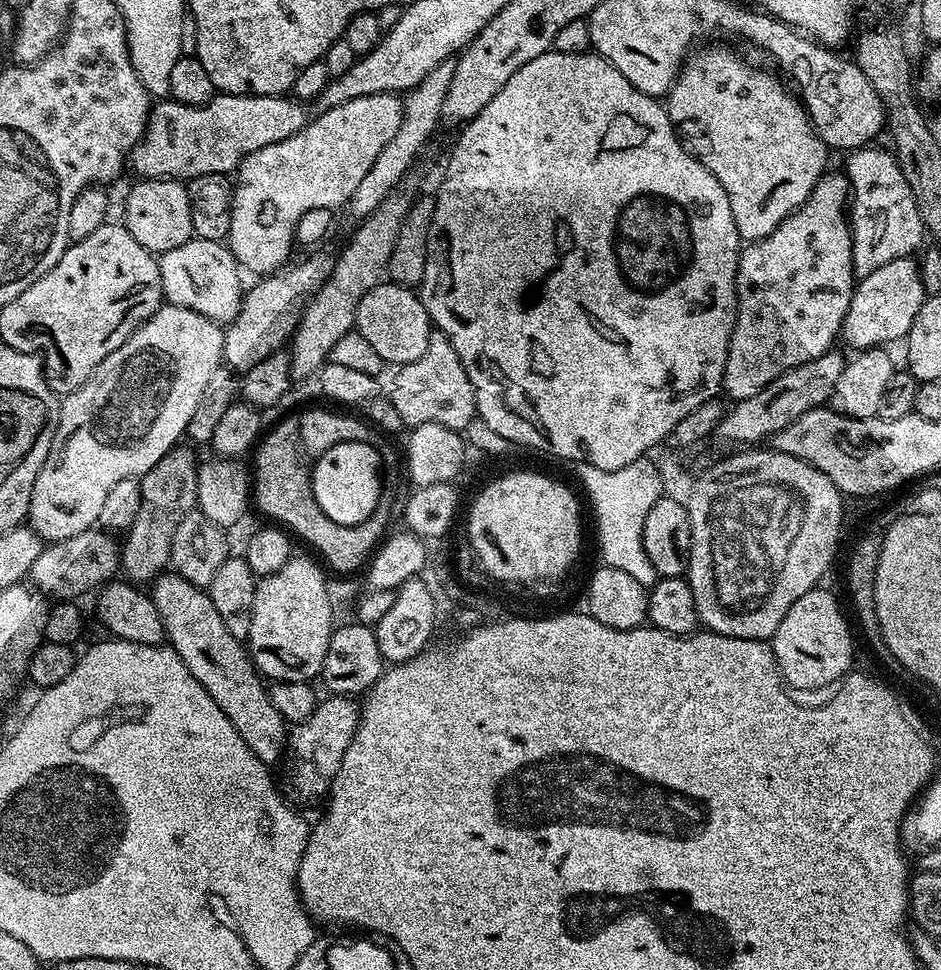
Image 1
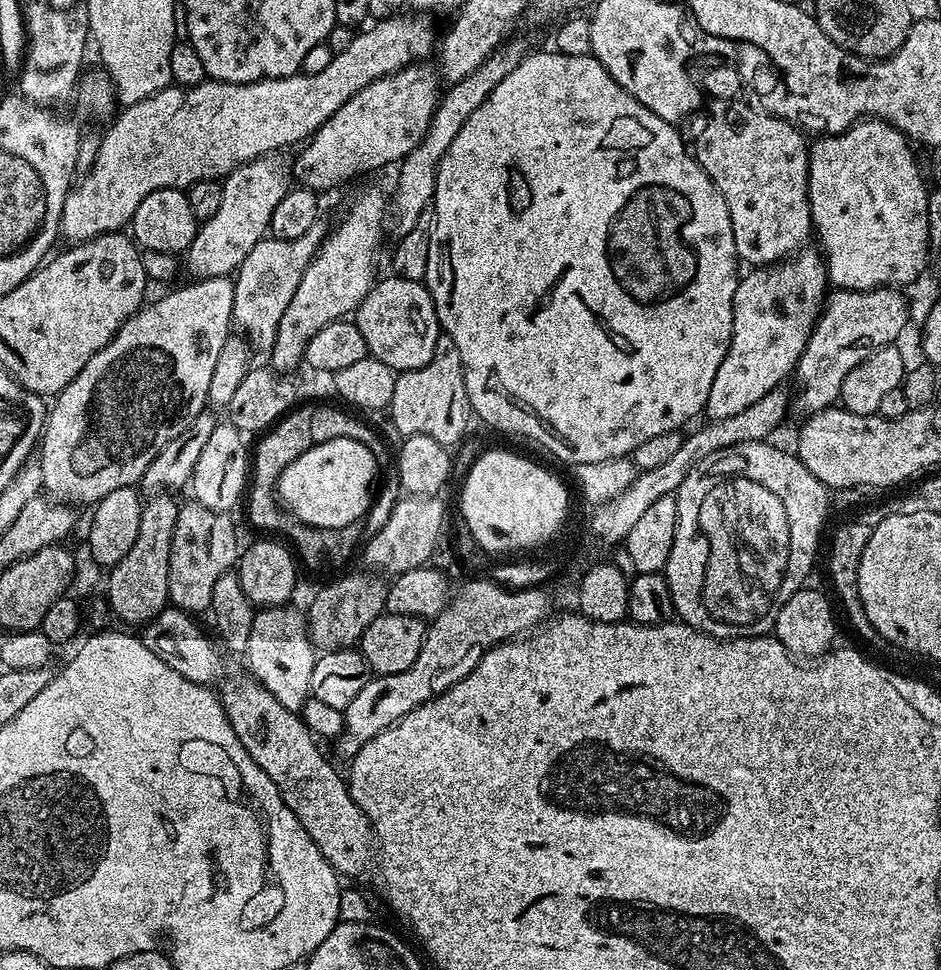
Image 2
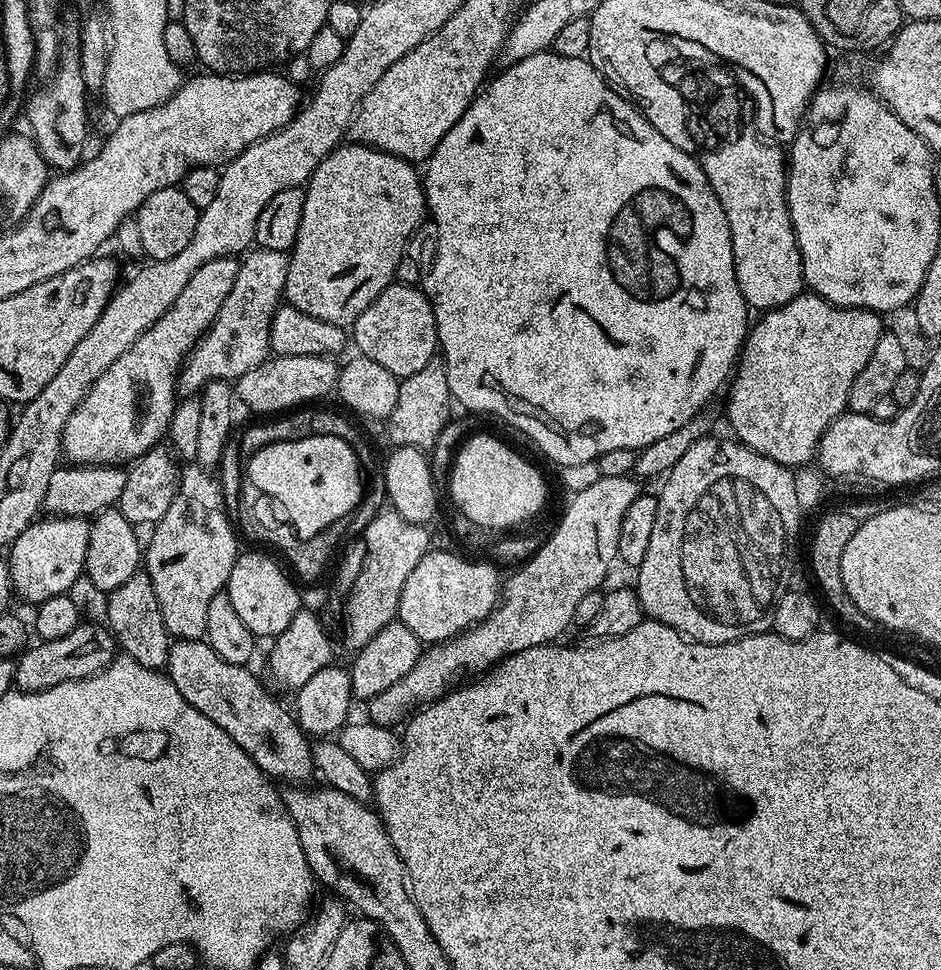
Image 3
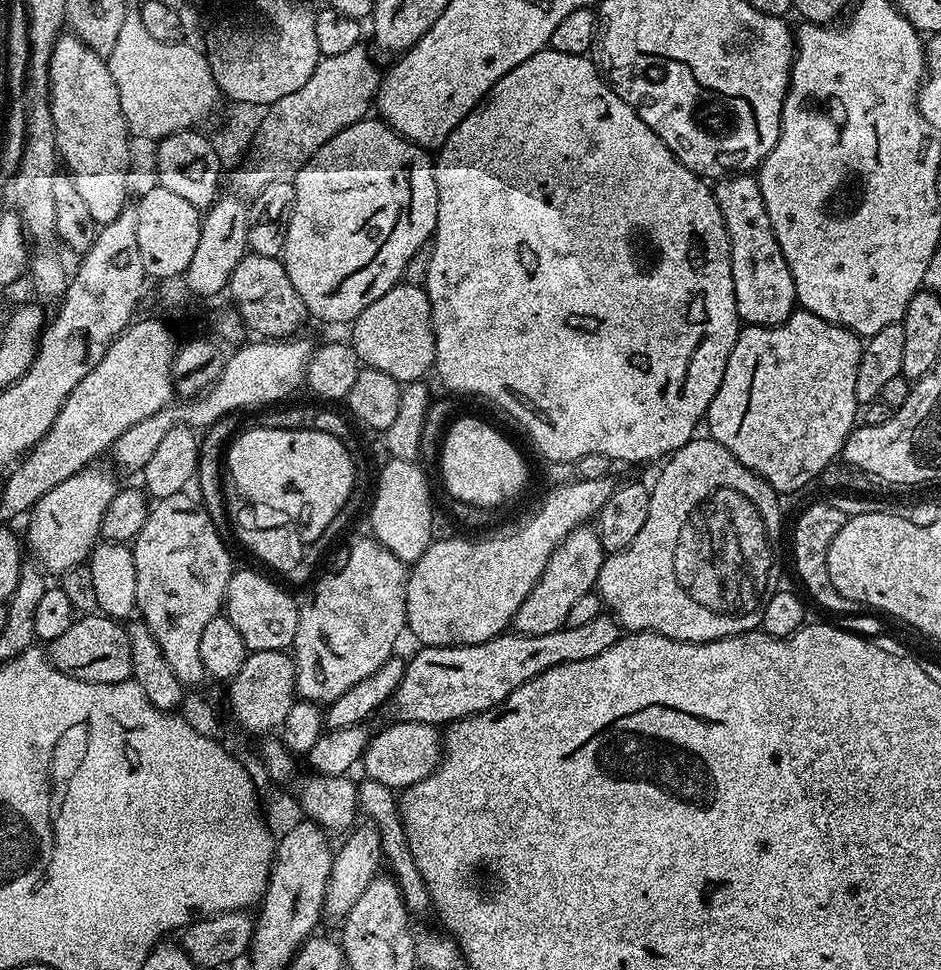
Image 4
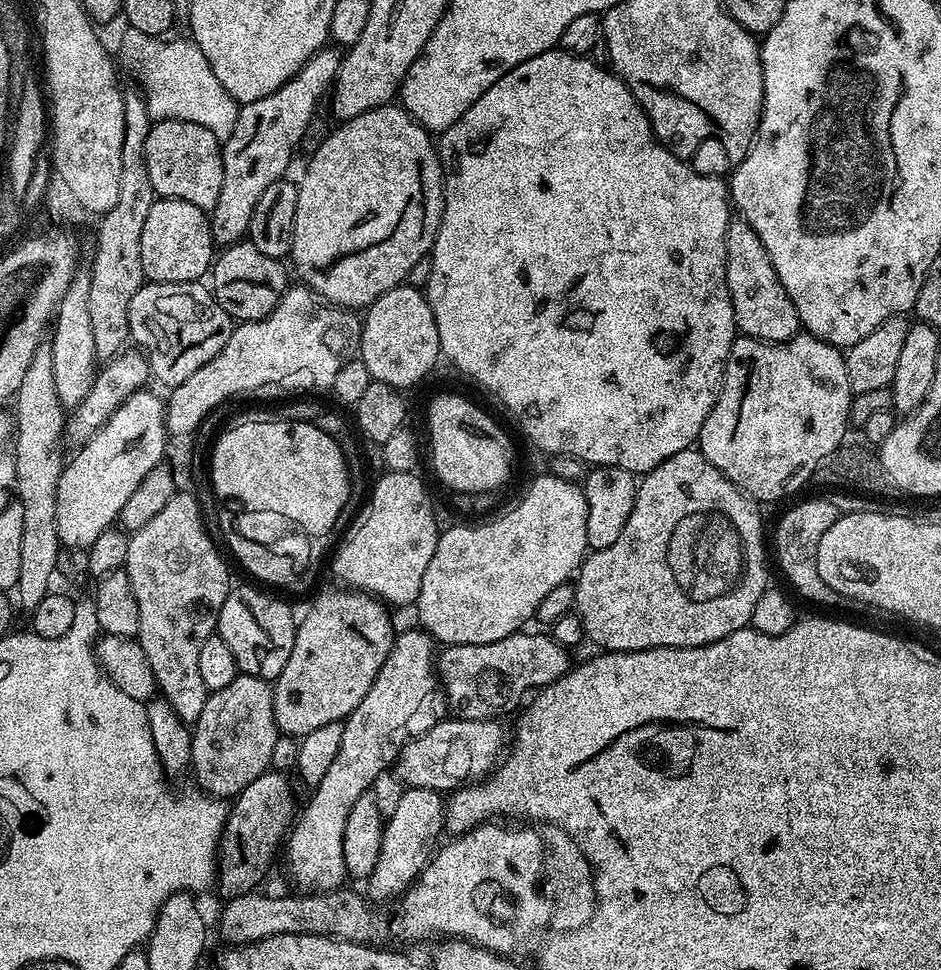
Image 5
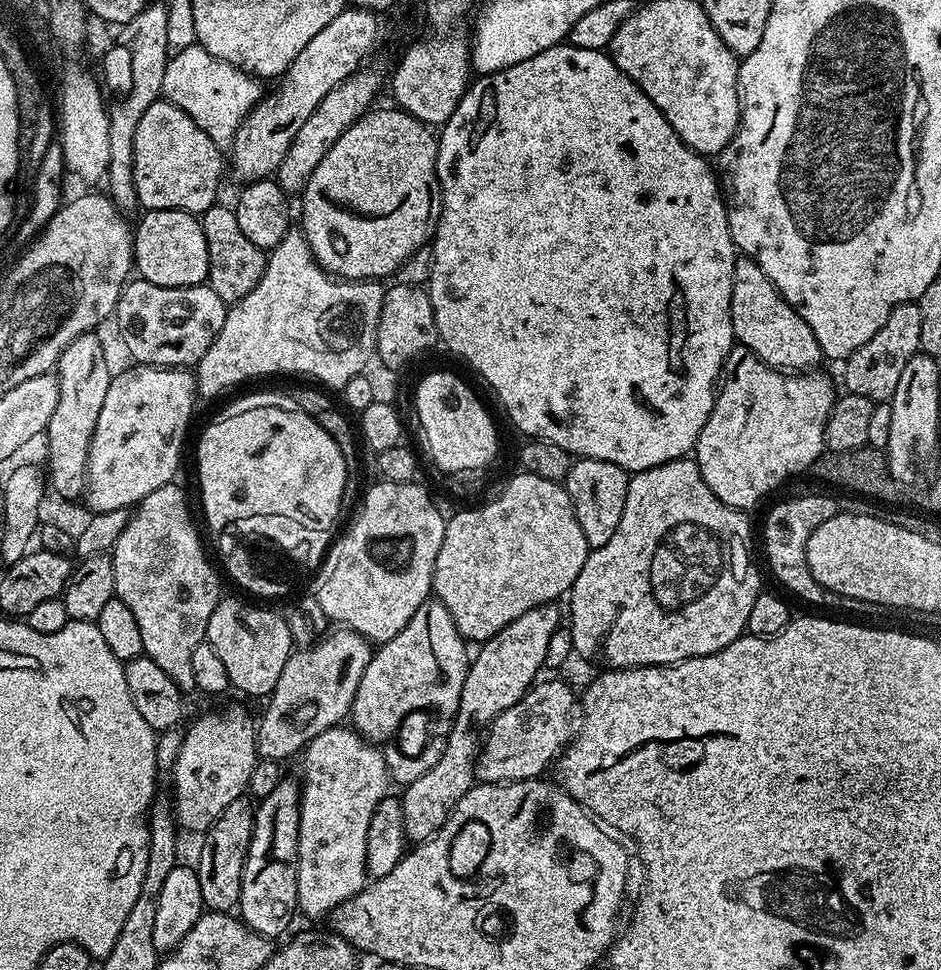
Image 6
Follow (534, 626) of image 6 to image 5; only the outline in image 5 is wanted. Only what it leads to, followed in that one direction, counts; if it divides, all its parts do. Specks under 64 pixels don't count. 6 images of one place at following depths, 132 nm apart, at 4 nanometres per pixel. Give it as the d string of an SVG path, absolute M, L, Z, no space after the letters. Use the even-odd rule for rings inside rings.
M405 787L402 798L394 809L394 814L390 814L384 821L378 862L374 862L374 870L366 881L369 892L367 895L373 901L392 899L395 901L397 897L407 892L408 887L419 878L420 871L427 866L428 861L437 851L441 843L440 831L443 833L445 828L445 797L434 790Z

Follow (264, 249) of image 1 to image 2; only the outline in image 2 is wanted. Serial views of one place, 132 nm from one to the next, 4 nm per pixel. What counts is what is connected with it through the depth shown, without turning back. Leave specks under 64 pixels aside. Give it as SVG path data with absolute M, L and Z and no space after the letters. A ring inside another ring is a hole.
M428 62L410 63L394 74L378 78L378 82L370 82L366 90L358 90L358 94L299 149L300 157L294 160L295 175L301 176L307 187L321 190L336 188L355 176L376 172L387 164L399 165L406 154L422 142L440 103L442 81L439 71L430 65Z

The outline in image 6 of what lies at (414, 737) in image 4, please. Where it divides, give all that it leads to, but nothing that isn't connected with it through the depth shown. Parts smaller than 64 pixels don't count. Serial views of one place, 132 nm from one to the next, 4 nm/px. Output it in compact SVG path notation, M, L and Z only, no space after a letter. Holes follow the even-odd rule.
M544 680L533 683L526 695L514 706L502 710L496 719L488 725L486 729L486 739L483 741L480 756L476 760L477 781L486 784L509 784L519 780L535 780L543 777L544 772L555 765L559 755L568 747L573 739L572 732L572 707L577 707L578 696L572 693L572 688L568 684L563 684L560 680Z

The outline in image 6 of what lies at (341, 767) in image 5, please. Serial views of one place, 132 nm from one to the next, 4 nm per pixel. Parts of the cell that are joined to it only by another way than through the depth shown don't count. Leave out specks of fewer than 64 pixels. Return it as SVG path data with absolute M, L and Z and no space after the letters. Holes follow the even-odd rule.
M435 598L422 602L414 610L414 618L373 651L354 694L351 727L369 742L388 742L395 737L392 735L399 730L400 723L414 712L437 708L447 718L455 717L470 663L467 647L458 626L454 626L454 618L450 618L450 610Z

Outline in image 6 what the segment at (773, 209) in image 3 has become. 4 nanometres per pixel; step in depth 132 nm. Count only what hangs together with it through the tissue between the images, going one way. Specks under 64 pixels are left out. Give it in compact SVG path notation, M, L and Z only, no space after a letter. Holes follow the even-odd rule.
M741 255L734 266L732 293L730 294L730 318L732 335L737 345L743 346L755 354L762 362L772 368L799 374L815 369L822 353L814 330L802 322L802 318L782 298L780 291L762 274L758 266L749 258Z

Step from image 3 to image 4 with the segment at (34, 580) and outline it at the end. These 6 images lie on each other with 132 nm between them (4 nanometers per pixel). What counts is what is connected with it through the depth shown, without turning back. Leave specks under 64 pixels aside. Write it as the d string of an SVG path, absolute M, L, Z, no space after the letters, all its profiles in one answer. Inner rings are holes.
M100 466L83 468L74 474L74 478L58 482L58 486L42 494L42 498L30 510L26 548L36 555L35 563L49 573L63 574L81 567L101 539L102 514L106 506L110 506L118 490L118 483L110 473L96 467Z

